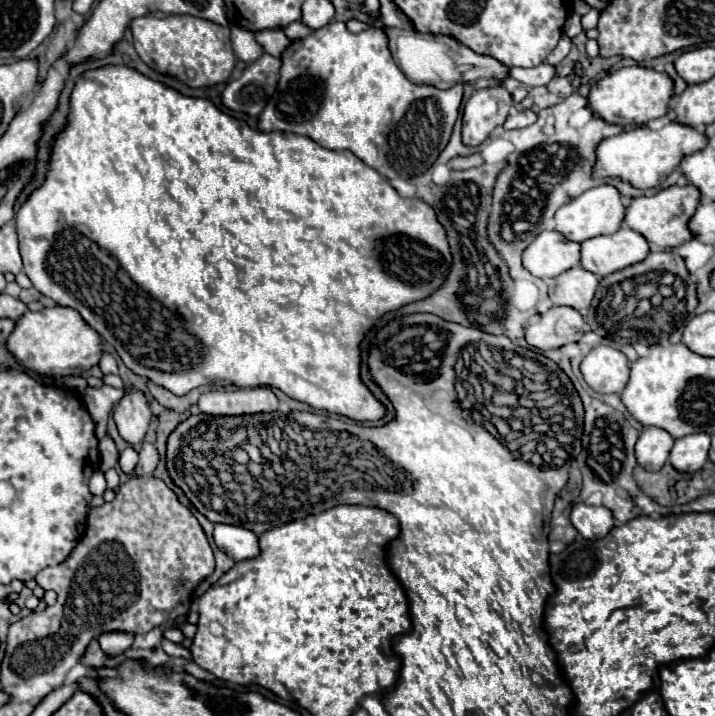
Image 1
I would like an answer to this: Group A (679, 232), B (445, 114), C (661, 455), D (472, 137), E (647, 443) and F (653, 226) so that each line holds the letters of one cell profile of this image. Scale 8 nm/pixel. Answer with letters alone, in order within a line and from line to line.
A F
B
C E
D

